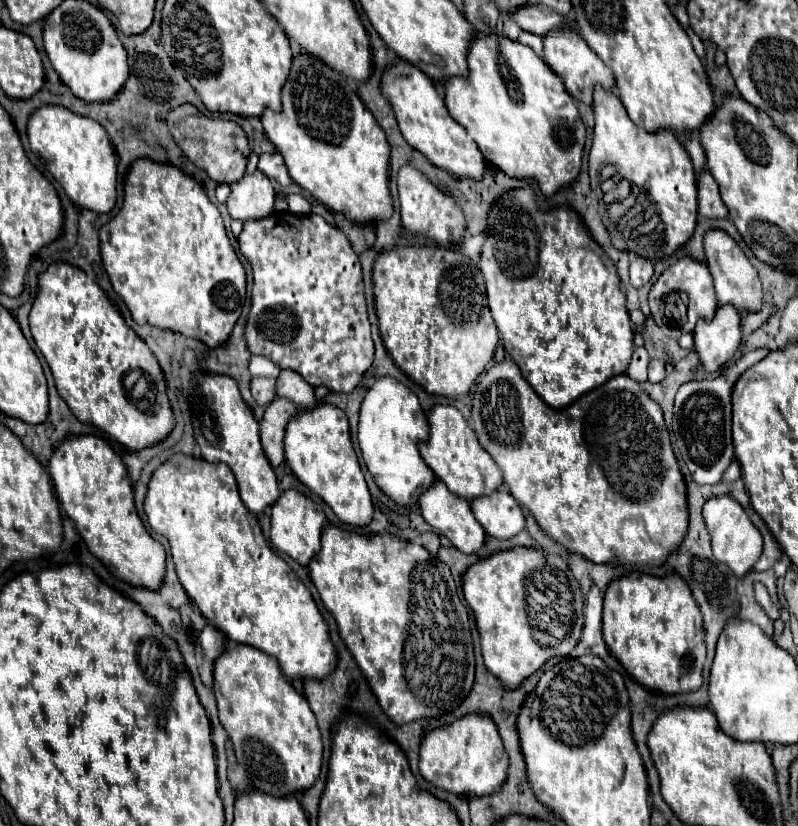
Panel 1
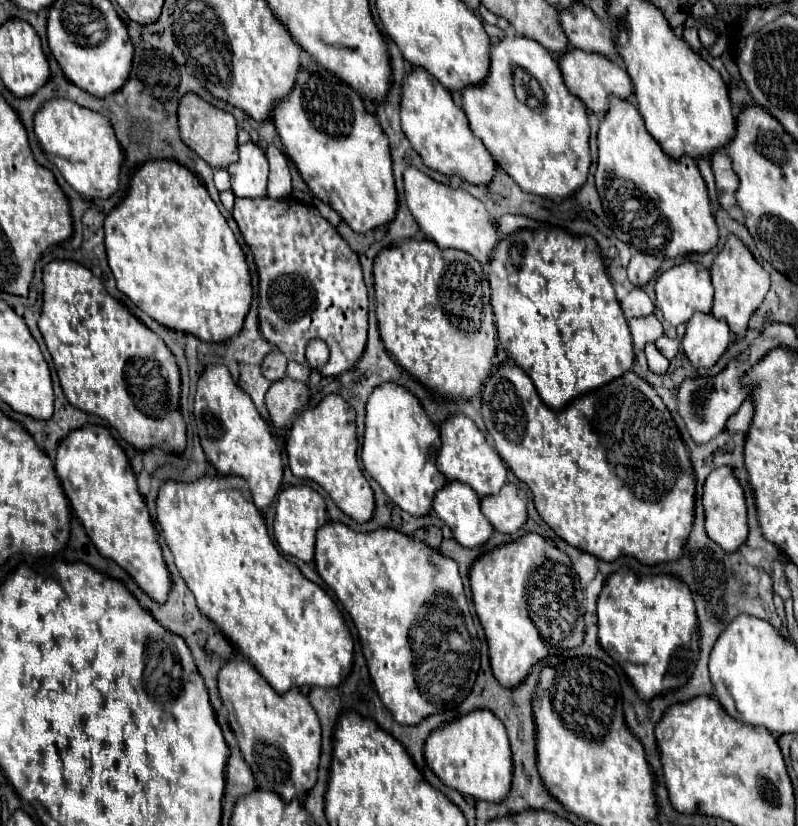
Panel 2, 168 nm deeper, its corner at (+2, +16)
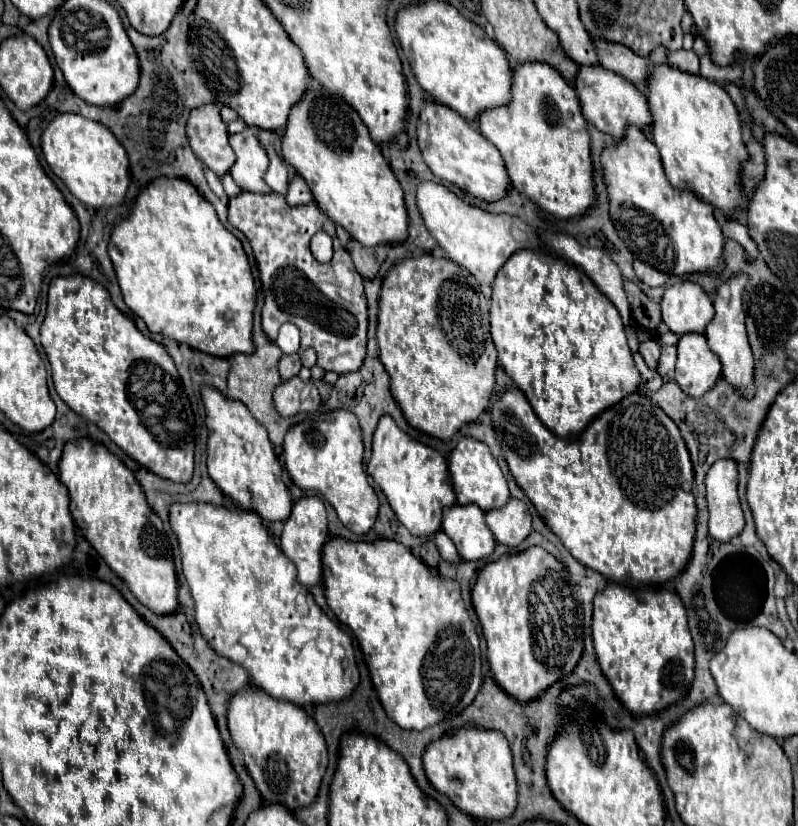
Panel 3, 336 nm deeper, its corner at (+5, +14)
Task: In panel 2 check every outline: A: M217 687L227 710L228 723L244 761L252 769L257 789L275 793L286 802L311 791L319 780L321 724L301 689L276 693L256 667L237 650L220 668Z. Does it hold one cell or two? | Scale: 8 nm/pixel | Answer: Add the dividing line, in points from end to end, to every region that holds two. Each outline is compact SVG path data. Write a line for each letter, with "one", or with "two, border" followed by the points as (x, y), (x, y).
A: one

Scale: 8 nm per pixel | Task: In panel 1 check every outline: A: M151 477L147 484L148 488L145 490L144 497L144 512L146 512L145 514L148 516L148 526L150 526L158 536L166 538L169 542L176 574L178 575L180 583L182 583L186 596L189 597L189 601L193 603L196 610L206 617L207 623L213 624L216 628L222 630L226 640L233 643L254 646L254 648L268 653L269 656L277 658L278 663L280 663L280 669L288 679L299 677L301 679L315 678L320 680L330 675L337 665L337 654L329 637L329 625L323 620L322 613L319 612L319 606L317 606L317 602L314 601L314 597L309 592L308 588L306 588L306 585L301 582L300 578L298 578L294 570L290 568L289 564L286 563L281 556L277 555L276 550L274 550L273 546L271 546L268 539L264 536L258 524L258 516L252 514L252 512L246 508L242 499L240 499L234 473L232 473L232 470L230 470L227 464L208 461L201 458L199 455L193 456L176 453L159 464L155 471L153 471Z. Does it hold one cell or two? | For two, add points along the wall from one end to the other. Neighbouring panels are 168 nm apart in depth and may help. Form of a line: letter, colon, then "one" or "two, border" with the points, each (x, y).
A: one

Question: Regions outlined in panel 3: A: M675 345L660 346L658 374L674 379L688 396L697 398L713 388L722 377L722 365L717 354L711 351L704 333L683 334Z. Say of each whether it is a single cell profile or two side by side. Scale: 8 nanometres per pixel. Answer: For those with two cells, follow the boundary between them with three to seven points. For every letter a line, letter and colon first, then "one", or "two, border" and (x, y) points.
A: two, border (676, 346), (675, 362), (674, 378)

